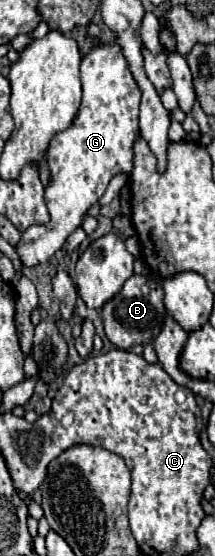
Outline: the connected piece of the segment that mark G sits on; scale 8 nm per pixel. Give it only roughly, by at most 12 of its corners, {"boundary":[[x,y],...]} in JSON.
{"boundary":[[116,41],[82,59],[82,105],[48,147],[48,261],[112,177],[132,175],[140,87]]}

